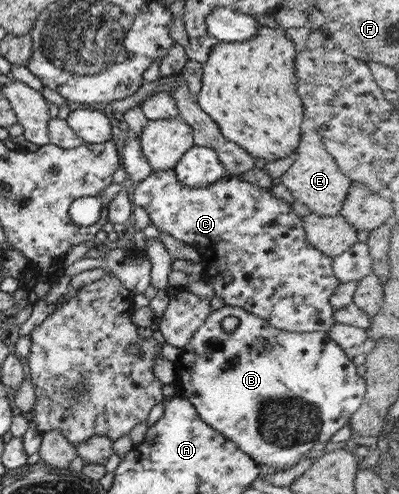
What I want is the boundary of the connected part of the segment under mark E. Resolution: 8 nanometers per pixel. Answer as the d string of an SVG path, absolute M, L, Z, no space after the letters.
M308 130L300 135L300 144L295 151L295 161L282 174L281 183L287 187L294 200L309 208L309 213L333 217L340 214L342 203L353 183L321 147L320 135L315 130Z

